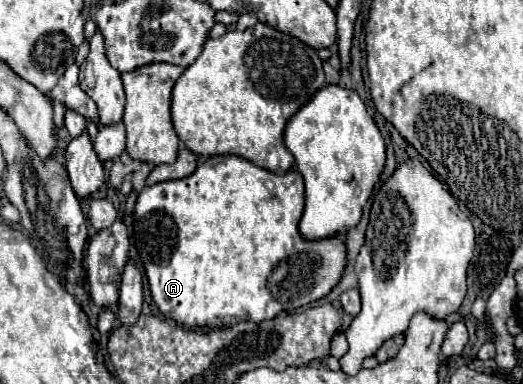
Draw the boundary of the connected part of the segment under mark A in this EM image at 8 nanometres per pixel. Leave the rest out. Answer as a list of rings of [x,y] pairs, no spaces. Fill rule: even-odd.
[[[211,156],[207,162],[199,164],[197,170],[181,180],[167,180],[153,186],[145,186],[139,192],[137,204],[135,204],[135,224],[133,224],[133,240],[141,254],[145,274],[149,280],[151,296],[157,304],[157,308],[171,320],[185,324],[185,326],[209,326],[209,328],[223,328],[233,326],[241,320],[253,320],[263,322],[275,318],[279,312],[293,312],[301,306],[307,306],[311,300],[325,298],[339,282],[345,272],[347,264],[347,246],[345,246],[345,234],[335,234],[323,240],[307,240],[299,232],[299,220],[303,214],[303,180],[301,174],[291,168],[285,176],[277,176],[273,172],[267,172],[253,162],[239,158],[239,156]]]

